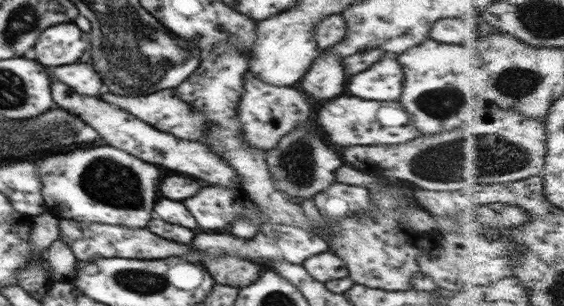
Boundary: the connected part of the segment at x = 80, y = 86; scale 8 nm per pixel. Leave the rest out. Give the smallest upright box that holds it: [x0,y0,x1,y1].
[52,64,102,96]

